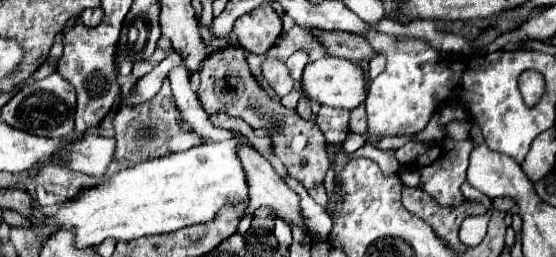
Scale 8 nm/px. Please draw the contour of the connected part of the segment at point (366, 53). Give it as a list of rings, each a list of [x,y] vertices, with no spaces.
[[[314,30],[314,34],[320,36],[330,56],[340,56],[350,62],[362,62],[380,56],[380,52],[372,48],[366,36],[356,36],[350,32],[322,32],[322,30]]]

